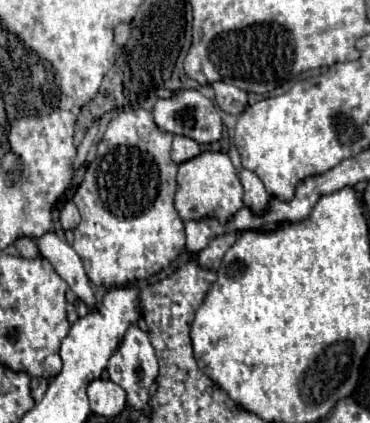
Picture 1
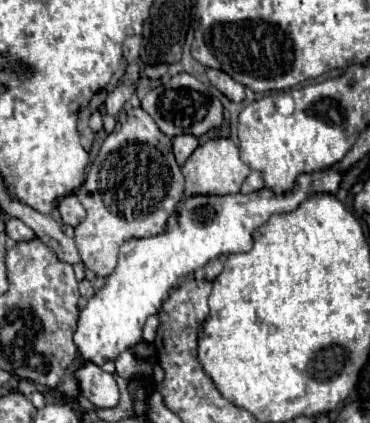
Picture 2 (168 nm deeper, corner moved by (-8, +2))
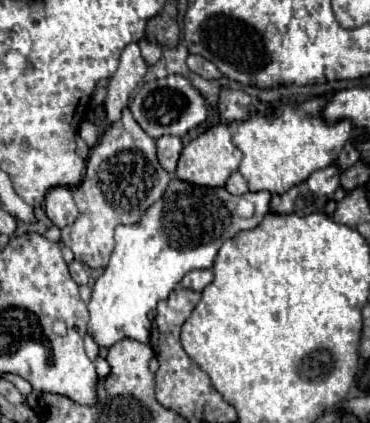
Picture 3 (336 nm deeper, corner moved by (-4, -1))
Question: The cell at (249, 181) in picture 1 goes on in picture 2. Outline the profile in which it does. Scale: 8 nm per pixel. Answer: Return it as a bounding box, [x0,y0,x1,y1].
[242,171,264,193]

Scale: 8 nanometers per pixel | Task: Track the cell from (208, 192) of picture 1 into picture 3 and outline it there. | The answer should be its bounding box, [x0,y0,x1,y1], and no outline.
[176,124,242,188]

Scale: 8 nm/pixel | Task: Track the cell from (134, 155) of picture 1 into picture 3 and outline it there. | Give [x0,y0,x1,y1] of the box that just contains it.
[62,108,172,268]

